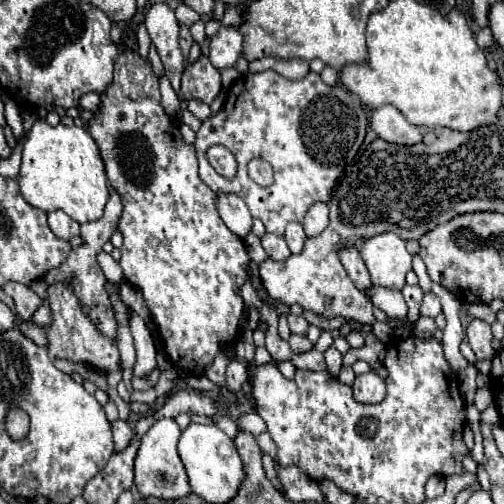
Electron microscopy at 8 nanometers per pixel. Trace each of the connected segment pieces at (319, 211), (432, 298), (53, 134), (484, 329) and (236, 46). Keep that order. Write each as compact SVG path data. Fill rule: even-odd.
M316 202L304 218L304 230L308 236L318 236L326 226L328 226L328 204Z
M426 292L426 294L424 294L424 302L422 302L422 306L420 306L420 316L436 318L440 312L442 312L442 306L440 306L438 296L432 294L432 292Z
M36 120L24 140L18 182L28 204L44 212L62 208L80 224L100 218L108 202L108 178L104 174L98 146L88 130L78 126L50 126L44 120Z
M472 320L466 328L466 336L468 336L468 344L472 346L474 354L480 360L492 360L494 358L494 348L492 348L492 332L490 332L490 324L482 322L482 320Z
M220 28L218 34L210 40L210 62L214 68L224 70L236 66L238 56L242 54L242 34L236 28Z

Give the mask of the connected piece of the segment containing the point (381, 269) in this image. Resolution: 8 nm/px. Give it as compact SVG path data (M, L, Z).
M392 232L378 234L364 242L360 256L370 272L372 284L402 290L406 274L412 270L412 256L408 254L404 240Z

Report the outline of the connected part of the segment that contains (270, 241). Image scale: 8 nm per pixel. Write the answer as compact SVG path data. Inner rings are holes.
M266 234L262 238L262 246L264 250L268 252L268 256L272 260L286 260L290 256L290 250L286 246L286 240L282 236L276 236L276 234Z

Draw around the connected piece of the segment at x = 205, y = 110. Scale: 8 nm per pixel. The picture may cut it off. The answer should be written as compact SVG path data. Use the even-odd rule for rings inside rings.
M188 100L188 110L198 118L198 120L206 120L212 112L210 112L210 106L200 102L200 100Z

